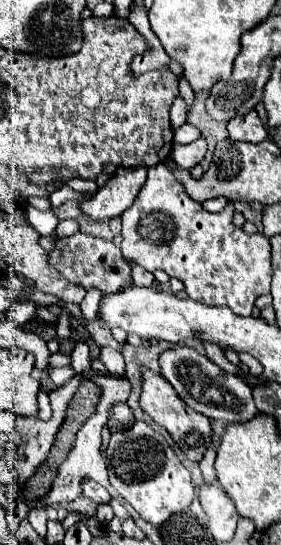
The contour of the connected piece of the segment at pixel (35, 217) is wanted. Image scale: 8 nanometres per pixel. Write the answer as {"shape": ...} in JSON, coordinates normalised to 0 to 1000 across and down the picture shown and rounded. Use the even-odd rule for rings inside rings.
{"shape":[[[93,380],[85,387],[93,394],[93,406],[149,431],[149,435],[192,435],[199,431],[199,413],[206,413],[206,402],[185,387],[135,387],[121,380]]]}

